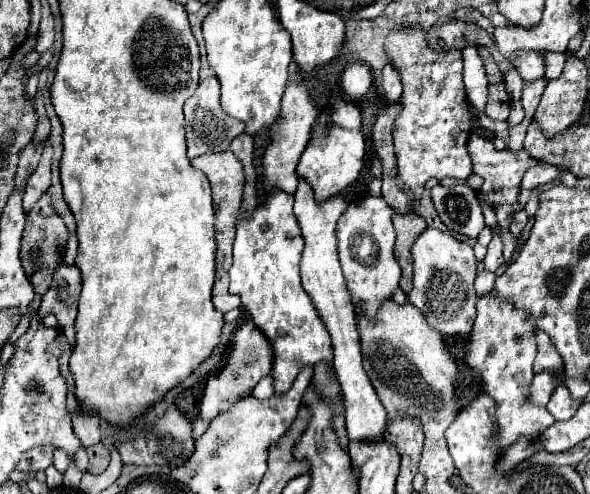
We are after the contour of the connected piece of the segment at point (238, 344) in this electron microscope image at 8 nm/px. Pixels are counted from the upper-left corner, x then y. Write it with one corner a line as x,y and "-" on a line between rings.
252,319
244,321
234,331
234,339
232,339
230,351
226,355
226,363
222,365
222,369
218,373
214,373
206,379
198,417
204,421
212,421
212,417
228,411
242,397
248,397
252,393
252,389
256,387
256,383
262,377
272,373
272,363
274,363
274,353
272,353
270,339
266,339
266,335
260,331
260,327
254,325

